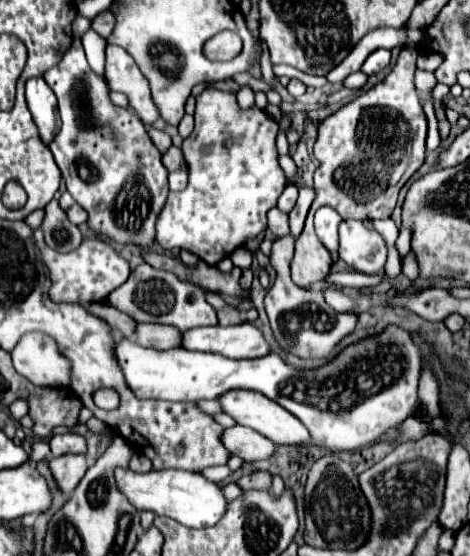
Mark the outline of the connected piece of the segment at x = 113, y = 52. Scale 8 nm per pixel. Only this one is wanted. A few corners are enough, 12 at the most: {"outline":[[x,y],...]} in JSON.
{"outline":[[107,43],[105,79],[143,123],[159,113],[133,57]]}

